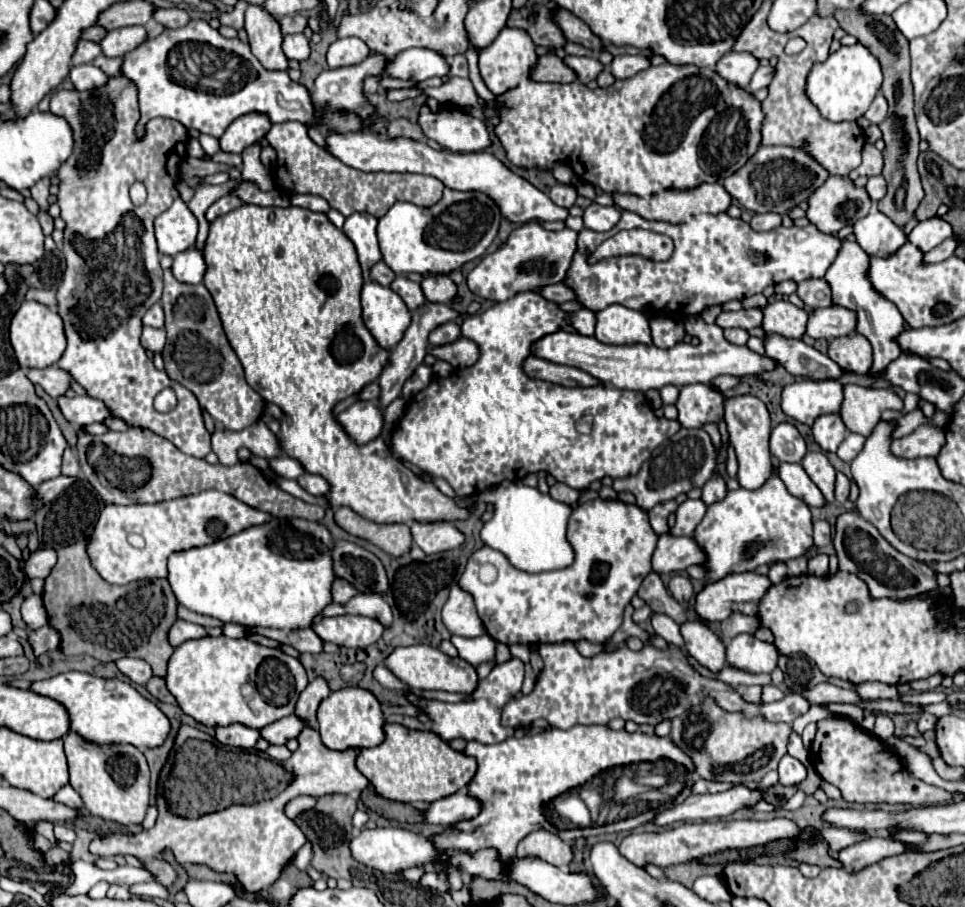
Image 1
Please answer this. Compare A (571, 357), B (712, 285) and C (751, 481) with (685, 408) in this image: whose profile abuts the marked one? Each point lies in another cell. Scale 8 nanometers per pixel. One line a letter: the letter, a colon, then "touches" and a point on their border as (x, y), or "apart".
A: touches (695, 383)
B: apart
C: touches (724, 421)

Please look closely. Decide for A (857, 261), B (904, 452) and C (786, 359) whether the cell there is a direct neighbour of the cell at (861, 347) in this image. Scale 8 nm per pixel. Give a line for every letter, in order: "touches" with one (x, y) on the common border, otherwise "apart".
A: touches (871, 347)
B: apart
C: touches (836, 362)

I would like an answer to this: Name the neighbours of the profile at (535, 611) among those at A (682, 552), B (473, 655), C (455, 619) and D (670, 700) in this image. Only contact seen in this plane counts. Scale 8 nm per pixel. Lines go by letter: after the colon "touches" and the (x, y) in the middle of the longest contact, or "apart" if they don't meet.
A: touches (652, 553)
B: touches (492, 637)
C: touches (473, 605)
D: touches (555, 642)

